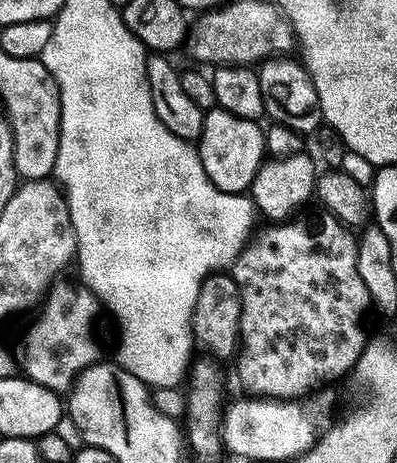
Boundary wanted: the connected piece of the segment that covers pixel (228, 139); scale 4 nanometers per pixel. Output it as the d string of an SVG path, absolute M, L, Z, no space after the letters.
M212 109L204 113L204 128L196 143L200 164L208 172L208 180L220 188L220 192L229 194L246 194L256 172L267 157L266 136L263 127L255 120L244 120L232 116L227 110Z

